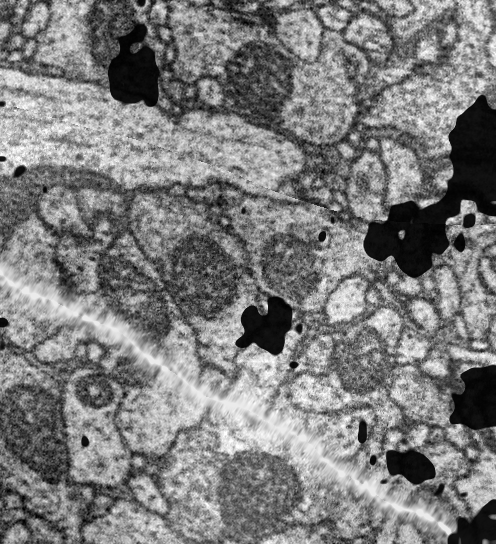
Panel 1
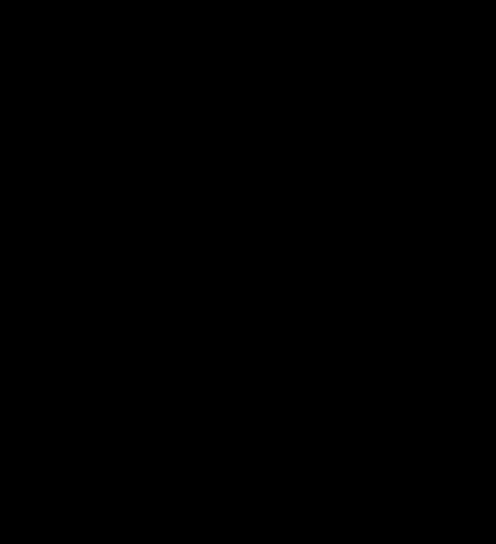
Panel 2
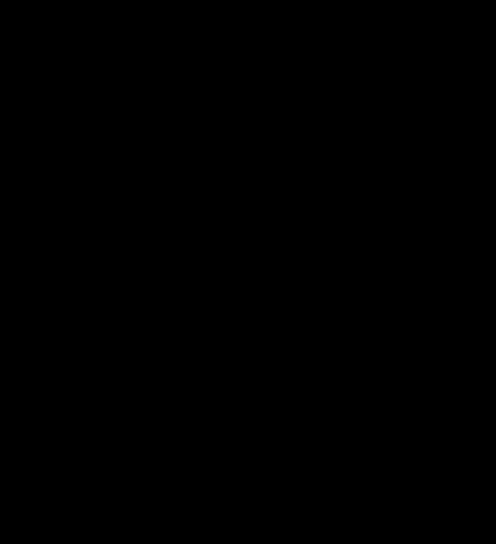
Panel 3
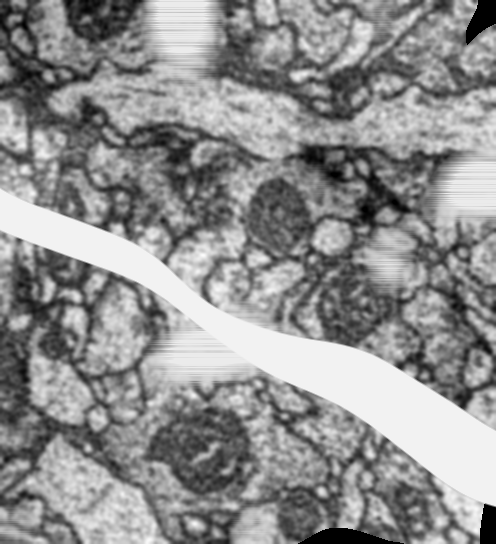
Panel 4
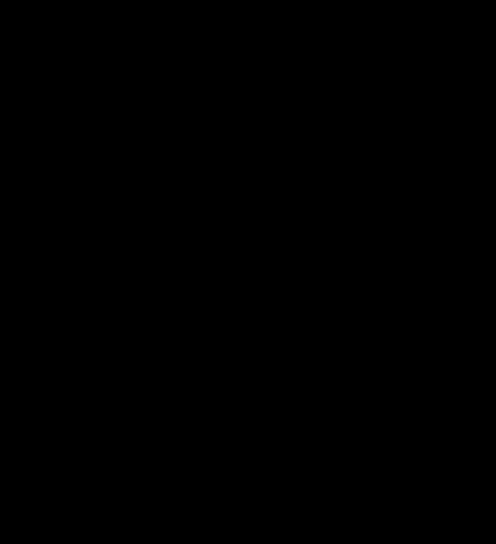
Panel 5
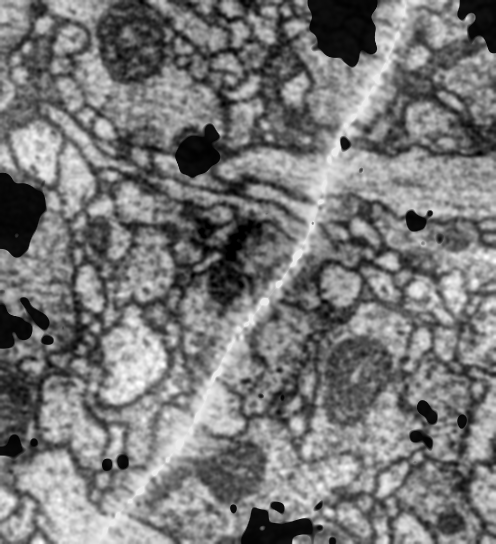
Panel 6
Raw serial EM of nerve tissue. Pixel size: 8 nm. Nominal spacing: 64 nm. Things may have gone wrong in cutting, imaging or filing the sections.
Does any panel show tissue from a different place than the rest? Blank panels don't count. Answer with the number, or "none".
none

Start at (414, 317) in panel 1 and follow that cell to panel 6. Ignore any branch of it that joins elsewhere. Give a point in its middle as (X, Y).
(381, 283)

